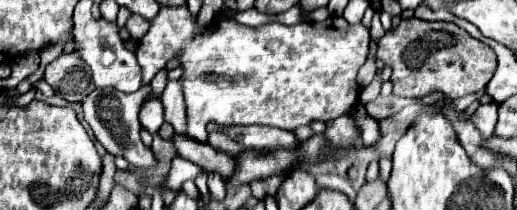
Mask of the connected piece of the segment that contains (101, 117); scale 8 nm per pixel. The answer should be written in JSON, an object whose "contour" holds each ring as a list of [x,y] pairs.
{"contour":[[[150,84],[142,86],[134,94],[124,94],[114,88],[104,88],[104,90],[94,90],[86,96],[82,102],[84,106],[84,120],[92,128],[96,140],[112,154],[112,156],[122,156],[126,158],[134,168],[150,170],[156,166],[156,158],[150,148],[146,148],[140,140],[140,122],[138,122],[138,110],[142,102],[152,94]]]}

